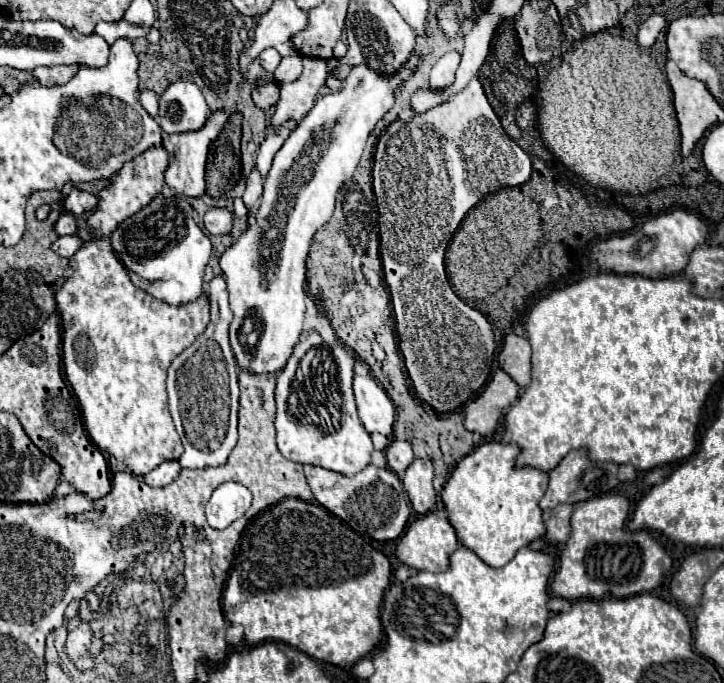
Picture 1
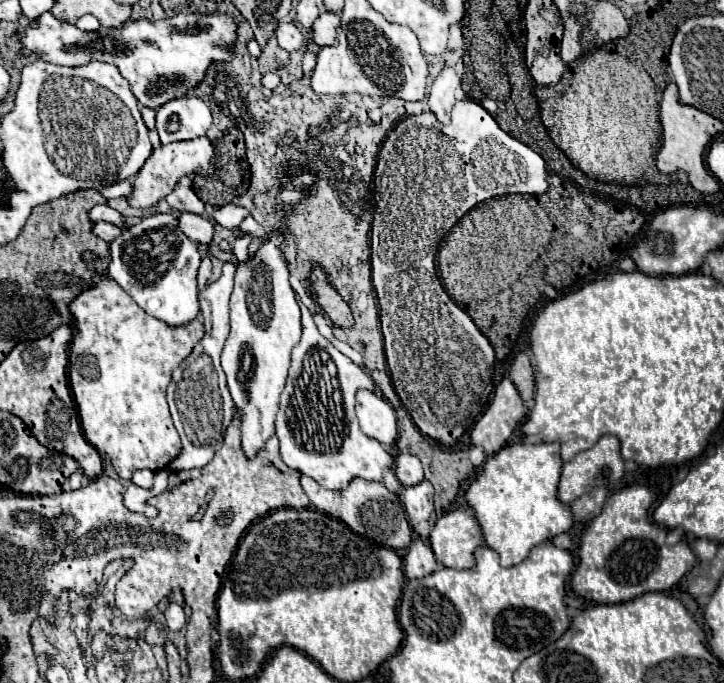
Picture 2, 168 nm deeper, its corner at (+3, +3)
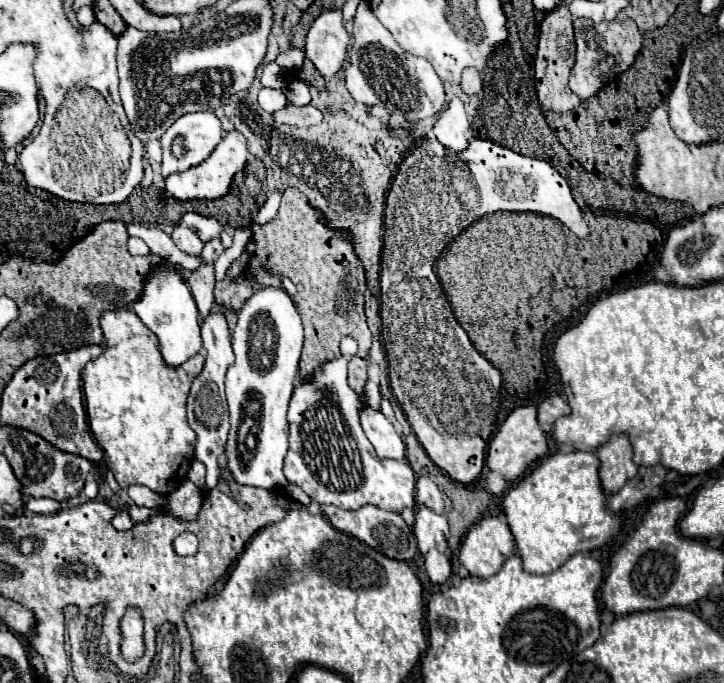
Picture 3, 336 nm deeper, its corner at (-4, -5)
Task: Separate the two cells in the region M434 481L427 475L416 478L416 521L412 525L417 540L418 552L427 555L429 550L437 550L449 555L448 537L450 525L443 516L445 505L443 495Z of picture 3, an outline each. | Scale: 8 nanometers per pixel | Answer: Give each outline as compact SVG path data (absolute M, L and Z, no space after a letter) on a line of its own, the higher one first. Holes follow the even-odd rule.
M427 475L416 478L415 501L416 506L423 505L431 509L432 513L443 515L445 505L443 505L443 495L434 481Z
M420 505L416 508L416 521L412 525L412 531L417 540L418 552L422 555L427 555L433 549L449 555L450 525L445 516L432 513L431 509Z

